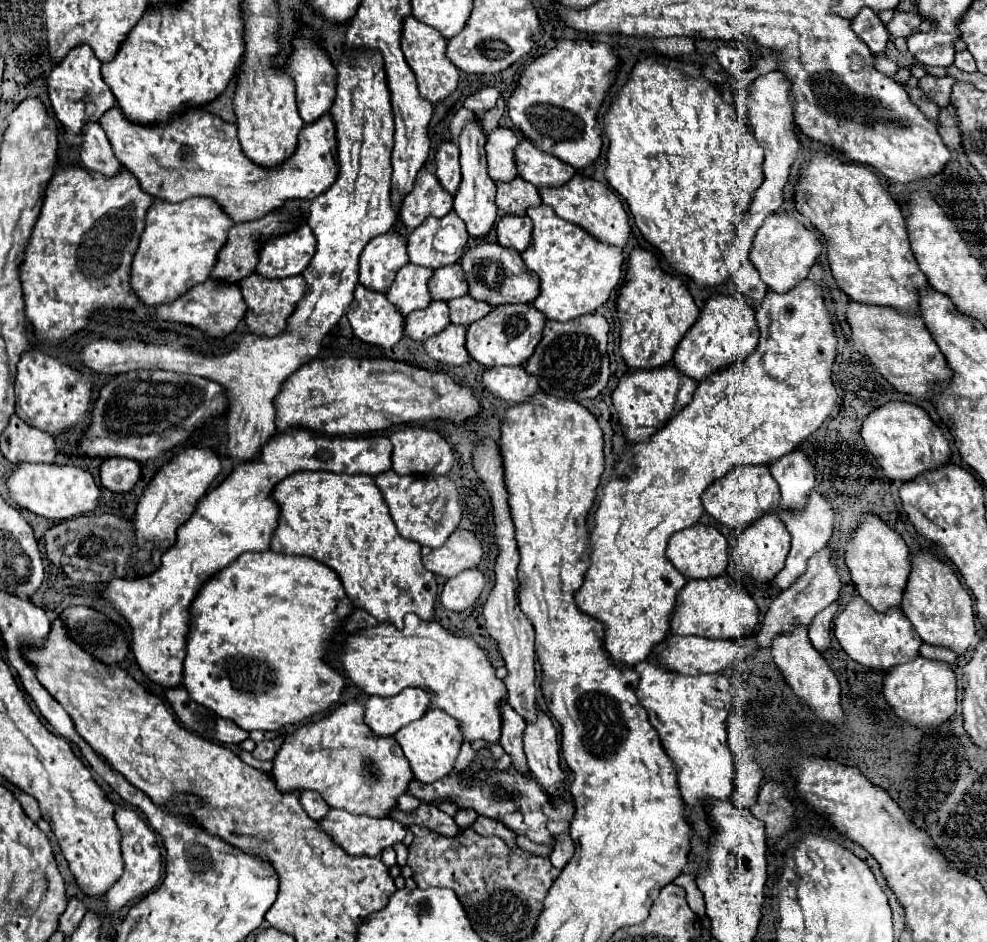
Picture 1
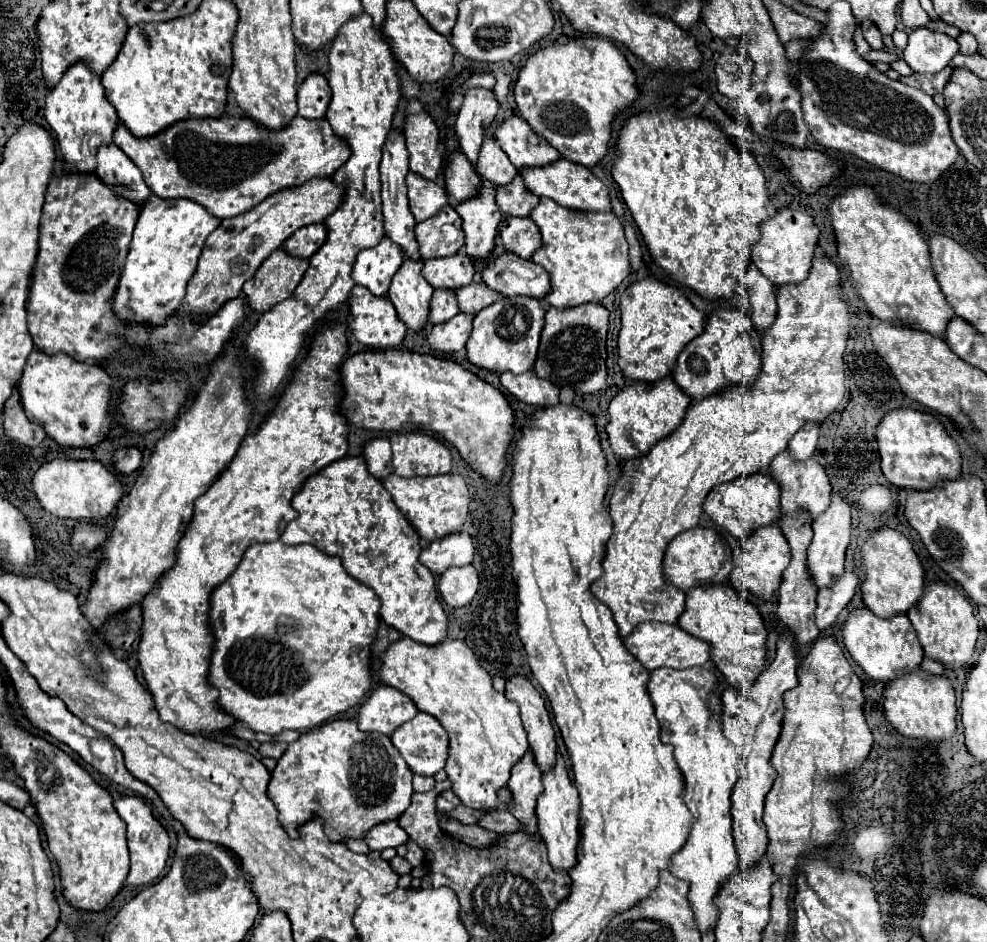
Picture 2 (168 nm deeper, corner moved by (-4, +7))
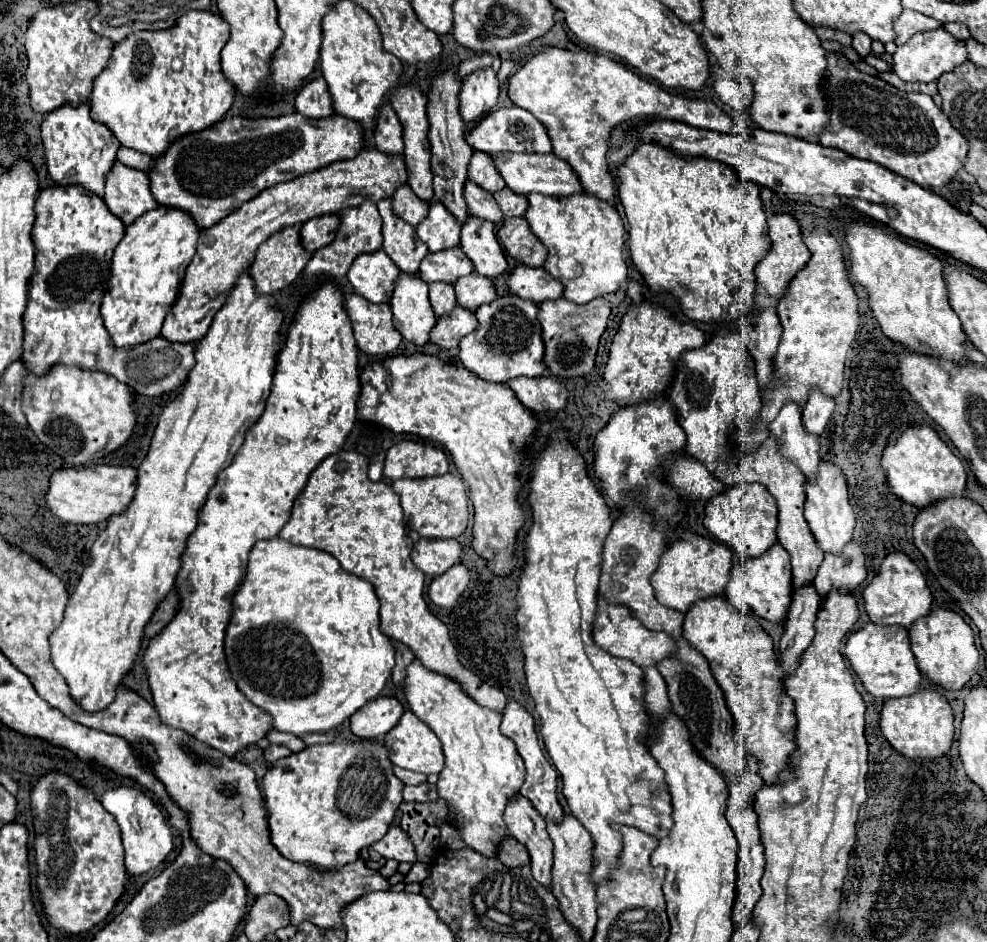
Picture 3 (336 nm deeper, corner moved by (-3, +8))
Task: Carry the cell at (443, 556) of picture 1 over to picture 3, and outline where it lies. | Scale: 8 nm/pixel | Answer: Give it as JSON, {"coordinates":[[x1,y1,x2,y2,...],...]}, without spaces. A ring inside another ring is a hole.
{"coordinates":[[420,538,412,550,412,562,428,576,440,576,460,562,462,546,458,540,426,540]]}

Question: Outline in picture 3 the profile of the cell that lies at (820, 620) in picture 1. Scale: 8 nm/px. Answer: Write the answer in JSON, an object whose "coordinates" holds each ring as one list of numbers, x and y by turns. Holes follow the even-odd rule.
{"coordinates":[[852,540,840,556,826,554,824,562,814,578,814,588,820,598,826,598,830,590,840,590,842,594,850,594,854,588,862,584,866,578,866,564,860,546]]}

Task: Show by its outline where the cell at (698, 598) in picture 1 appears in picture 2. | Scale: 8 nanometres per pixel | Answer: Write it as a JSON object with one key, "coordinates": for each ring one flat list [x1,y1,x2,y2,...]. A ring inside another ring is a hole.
{"coordinates":[[729,583,699,585,687,591,687,605,677,625,711,647,711,661,723,673,725,681,737,689,747,689,765,669,767,629,755,605,741,601]]}

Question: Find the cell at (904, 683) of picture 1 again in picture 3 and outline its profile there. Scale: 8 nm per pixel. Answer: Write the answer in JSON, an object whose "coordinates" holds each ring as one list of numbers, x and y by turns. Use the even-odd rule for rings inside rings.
{"coordinates":[[920,688,906,698,890,698,880,712,884,738,906,758,936,758,950,750,954,738,954,716,948,700,936,688]]}

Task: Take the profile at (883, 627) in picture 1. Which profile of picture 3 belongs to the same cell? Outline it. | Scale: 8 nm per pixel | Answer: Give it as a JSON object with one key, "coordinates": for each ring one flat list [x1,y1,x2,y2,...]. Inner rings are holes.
{"coordinates":[[866,622,862,628,852,632,852,636,846,640,844,654,852,666,852,670,858,674,866,690,874,698,900,698,910,696,918,690,920,684,920,670,916,664,916,658,910,650,910,636,908,630,902,626,876,626,874,622]]}

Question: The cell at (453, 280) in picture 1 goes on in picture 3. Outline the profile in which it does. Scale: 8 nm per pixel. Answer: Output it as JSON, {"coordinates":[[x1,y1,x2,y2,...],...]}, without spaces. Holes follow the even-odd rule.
{"coordinates":[[460,246,426,254,426,258,420,264,420,278,424,282,446,282,454,284,460,276,468,276,474,272,474,266,470,258,462,252]]}

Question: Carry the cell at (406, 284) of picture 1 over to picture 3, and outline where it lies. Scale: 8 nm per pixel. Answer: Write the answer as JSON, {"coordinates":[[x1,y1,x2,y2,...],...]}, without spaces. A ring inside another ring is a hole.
{"coordinates":[[400,274,394,282,394,294,390,300,394,312,394,328,412,344,426,344,428,334,436,324,428,300,428,284,418,274]]}

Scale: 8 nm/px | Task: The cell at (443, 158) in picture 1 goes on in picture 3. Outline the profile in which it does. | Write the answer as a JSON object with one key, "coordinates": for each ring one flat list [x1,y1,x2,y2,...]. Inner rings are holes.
{"coordinates":[[474,182,464,184,464,200,468,204,470,214,484,218,484,220,492,220,492,222,502,220,502,212,500,212,498,202,494,200,494,196,490,192,474,186]]}

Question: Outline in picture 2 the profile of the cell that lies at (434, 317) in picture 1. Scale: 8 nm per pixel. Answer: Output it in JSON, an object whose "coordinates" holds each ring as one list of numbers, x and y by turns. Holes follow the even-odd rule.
{"coordinates":[[437,289,431,299,431,311,429,311,429,325,437,325,443,321,449,321,455,313,459,313,455,291]]}

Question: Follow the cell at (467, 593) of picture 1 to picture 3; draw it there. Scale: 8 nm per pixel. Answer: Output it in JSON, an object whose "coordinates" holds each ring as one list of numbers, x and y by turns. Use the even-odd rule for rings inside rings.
{"coordinates":[[464,564,452,566,448,572,436,576,428,586,430,600,440,608,452,608,458,604,458,598,468,588,470,574]]}

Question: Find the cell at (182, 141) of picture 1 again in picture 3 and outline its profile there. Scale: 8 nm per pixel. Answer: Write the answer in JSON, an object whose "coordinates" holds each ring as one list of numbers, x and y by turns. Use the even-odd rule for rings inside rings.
{"coordinates":[[298,112,288,116,276,116,276,118,242,118,242,116,224,116,214,126,184,134,176,138,170,148,160,156,152,158,142,152,136,152,132,148,120,146,118,160,130,168,138,168,148,174,152,194,158,204,162,206,174,206,180,210,188,210,194,214,192,218,200,228,210,228,234,210,238,210,244,202,256,198,258,192,276,186,280,182,288,182,292,178,298,178,302,174,314,172,318,168,324,168,336,160,350,160,356,158,356,154,362,148,362,126,354,120,342,118,342,116,328,116,320,120,308,120,300,116]]}

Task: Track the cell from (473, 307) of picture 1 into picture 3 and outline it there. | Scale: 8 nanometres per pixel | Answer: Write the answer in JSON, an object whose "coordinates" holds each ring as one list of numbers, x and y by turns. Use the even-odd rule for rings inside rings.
{"coordinates":[[470,274,470,276,458,278,454,284,454,290,456,290,458,304,466,310,472,310,472,312,480,304,488,304,488,302,496,300,494,282,486,276,480,276,480,274]]}

